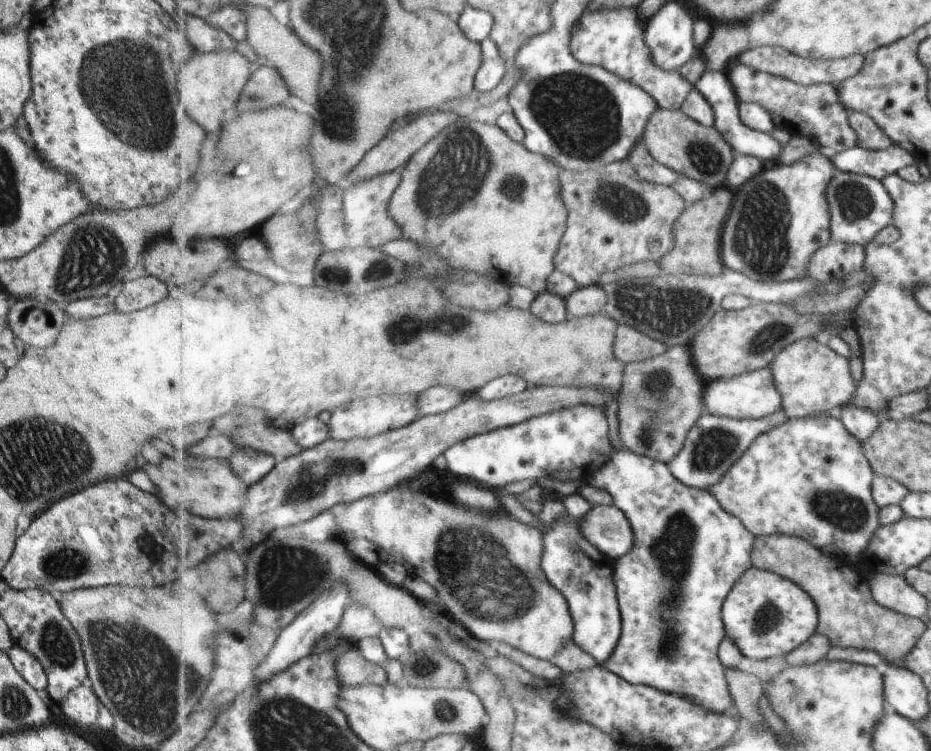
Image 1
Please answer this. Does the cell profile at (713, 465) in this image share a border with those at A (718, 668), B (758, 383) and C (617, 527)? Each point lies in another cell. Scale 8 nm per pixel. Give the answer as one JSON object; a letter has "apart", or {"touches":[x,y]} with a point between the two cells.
{"A":{"touches":[684,482]},"B":{"touches":[742,418]},"C":"apart"}

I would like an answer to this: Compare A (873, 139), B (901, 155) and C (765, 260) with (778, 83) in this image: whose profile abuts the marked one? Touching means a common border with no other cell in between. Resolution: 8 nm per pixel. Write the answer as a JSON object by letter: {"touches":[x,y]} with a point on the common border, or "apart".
{"A":{"touches":[852,131]},"B":{"touches":[845,149]},"C":{"touches":[827,149]}}

